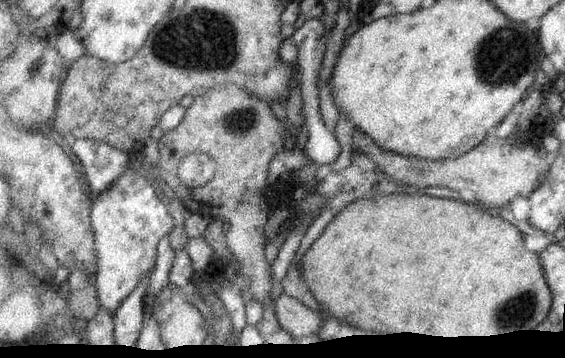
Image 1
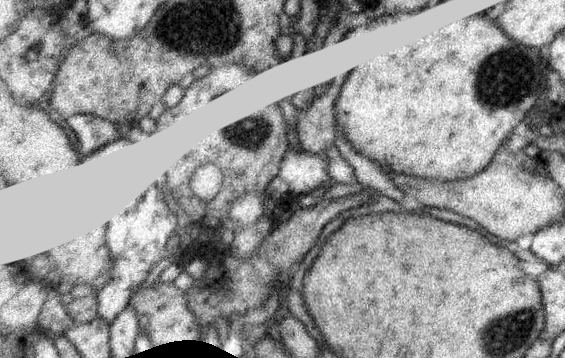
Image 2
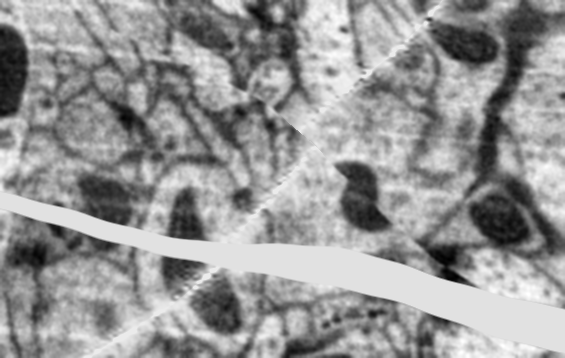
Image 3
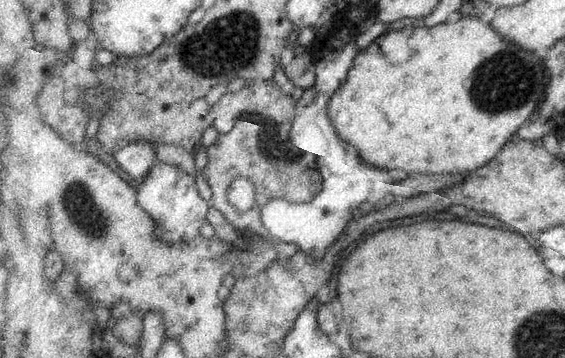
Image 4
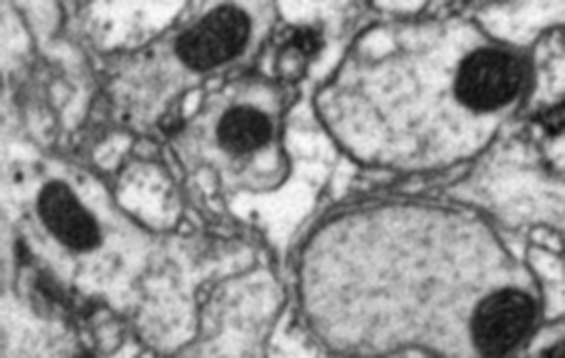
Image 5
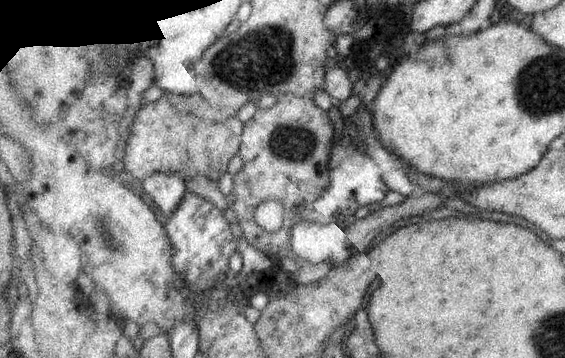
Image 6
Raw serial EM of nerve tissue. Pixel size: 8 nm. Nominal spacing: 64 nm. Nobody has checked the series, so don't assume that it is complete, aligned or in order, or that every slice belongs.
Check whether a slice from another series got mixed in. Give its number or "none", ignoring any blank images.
3

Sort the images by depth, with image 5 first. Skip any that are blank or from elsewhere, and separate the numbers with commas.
5, 4, 6, 2, 1

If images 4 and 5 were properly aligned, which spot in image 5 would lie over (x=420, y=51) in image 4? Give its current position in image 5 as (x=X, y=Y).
(x=409, y=45)

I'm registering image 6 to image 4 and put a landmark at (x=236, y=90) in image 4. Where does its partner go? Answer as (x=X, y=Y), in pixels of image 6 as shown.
(x=271, y=103)

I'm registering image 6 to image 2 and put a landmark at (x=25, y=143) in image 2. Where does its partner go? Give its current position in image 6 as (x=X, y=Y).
(x=105, y=217)

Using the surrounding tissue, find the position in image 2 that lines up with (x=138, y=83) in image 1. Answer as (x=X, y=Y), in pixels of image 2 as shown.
(x=139, y=64)

